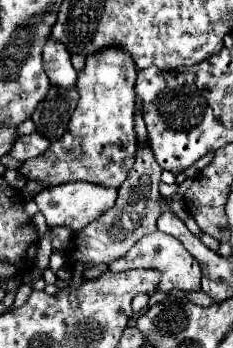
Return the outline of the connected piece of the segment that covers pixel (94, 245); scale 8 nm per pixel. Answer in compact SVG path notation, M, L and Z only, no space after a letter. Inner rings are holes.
M139 147L135 165L127 181L119 187L119 197L115 207L111 207L111 211L105 211L95 223L89 223L75 235L75 243L71 249L71 263L75 267L73 269L75 275L81 275L83 269L79 267L83 267L85 263L101 265L123 257L143 235L153 233L157 229L155 223L161 215L159 181L161 181L161 167L155 163L151 147Z

